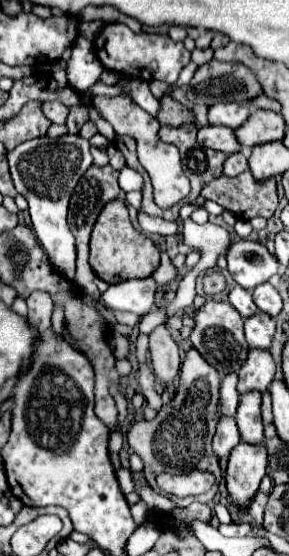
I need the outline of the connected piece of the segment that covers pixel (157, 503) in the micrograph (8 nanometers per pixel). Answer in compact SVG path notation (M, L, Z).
M145 486L145 490L139 488L139 494L141 494L141 500L149 506L149 510L157 510L157 512L167 512L167 510L177 510L177 506L163 494L157 494L151 486Z

